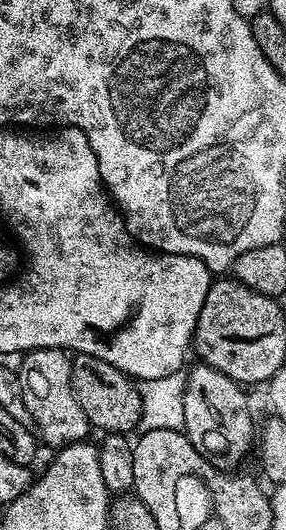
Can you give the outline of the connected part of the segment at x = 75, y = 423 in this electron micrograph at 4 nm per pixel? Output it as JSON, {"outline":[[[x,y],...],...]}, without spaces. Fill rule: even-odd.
{"outline":[[[41,347],[25,352],[21,359],[22,396],[24,405],[28,405],[28,413],[34,418],[37,438],[53,449],[83,442],[92,428],[88,417],[84,417],[84,409],[80,409],[76,401],[76,393],[72,393],[71,356],[61,347]]]}

